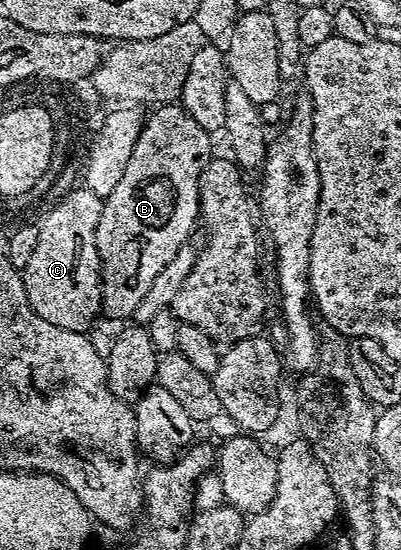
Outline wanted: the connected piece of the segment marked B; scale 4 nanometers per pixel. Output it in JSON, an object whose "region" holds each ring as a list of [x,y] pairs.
{"region":[[[177,103],[166,104],[145,117],[132,158],[128,158],[116,190],[104,197],[100,222],[94,231],[102,312],[131,317],[148,286],[152,286],[152,278],[191,239],[190,230],[200,214],[198,183],[211,155],[210,140],[202,136],[202,131]]]}

